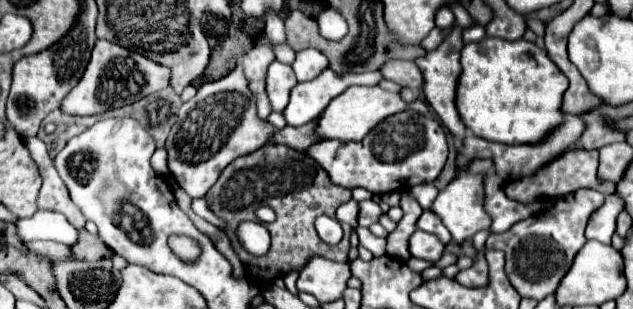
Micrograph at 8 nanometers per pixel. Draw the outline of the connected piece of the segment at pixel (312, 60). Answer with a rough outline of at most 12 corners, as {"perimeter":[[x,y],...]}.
{"perimeter":[[319,50],[297,52],[297,82],[313,80],[329,64]]}

